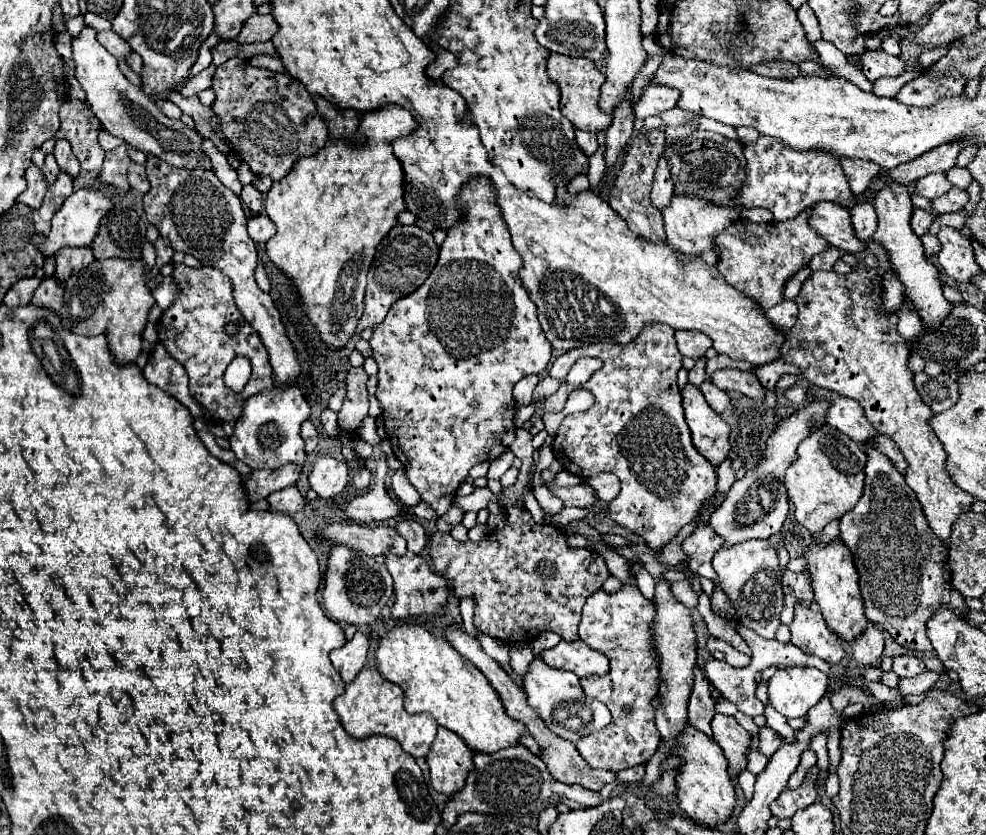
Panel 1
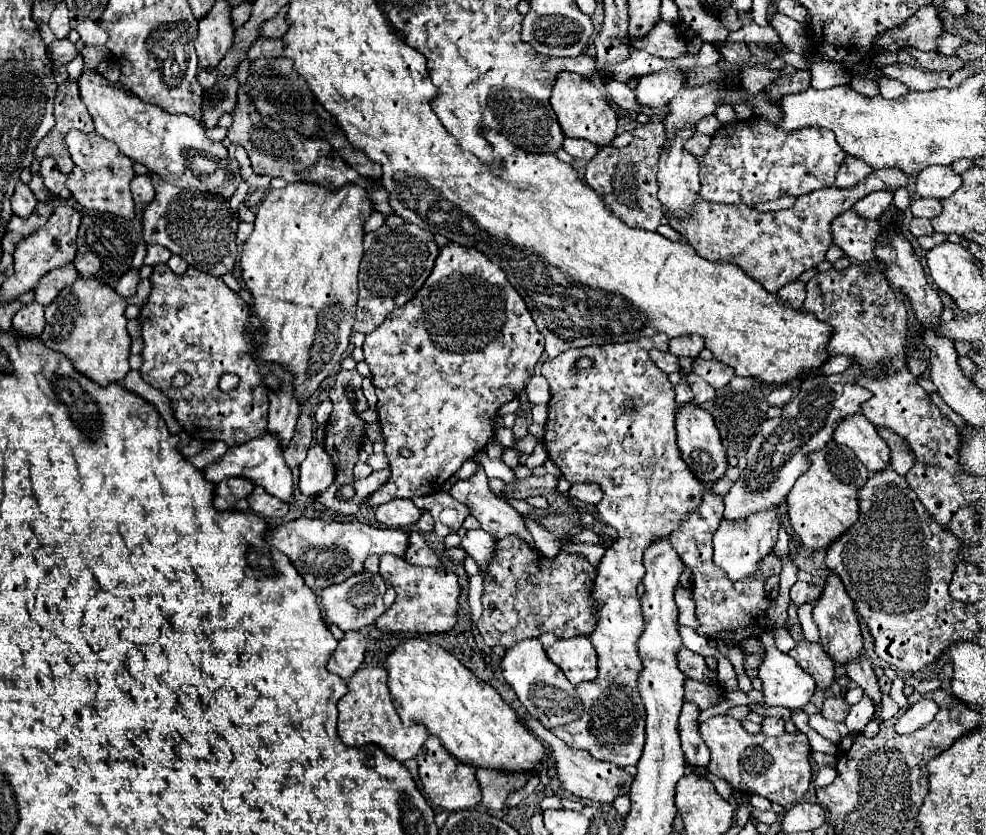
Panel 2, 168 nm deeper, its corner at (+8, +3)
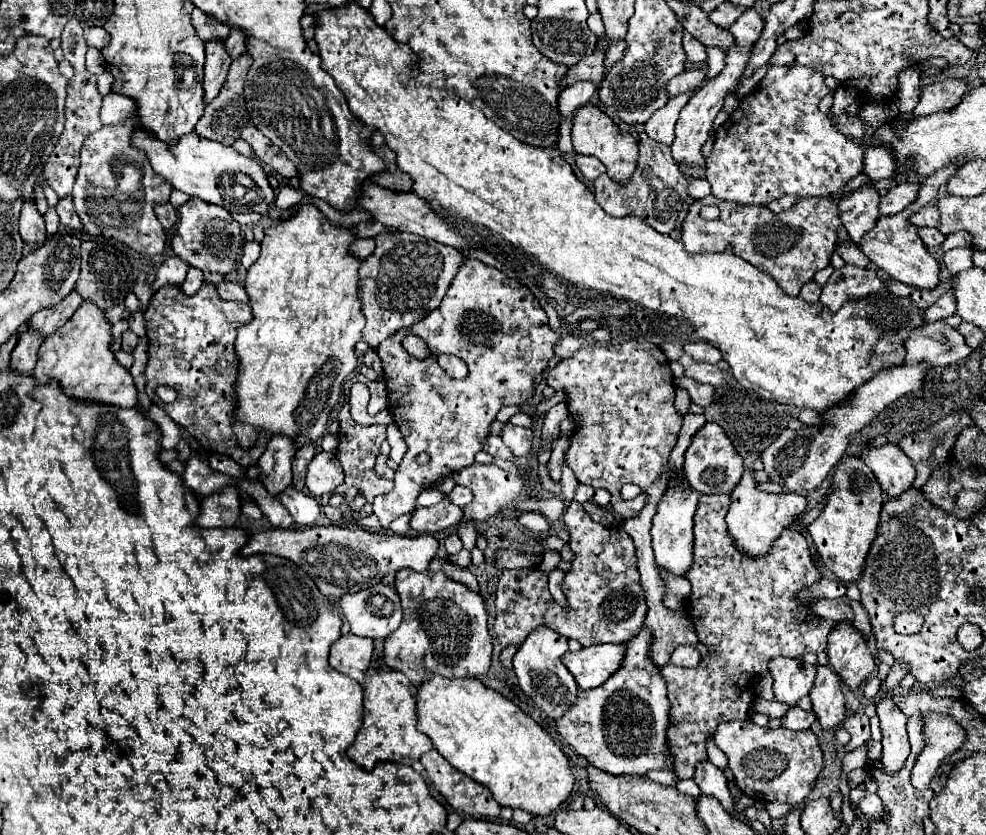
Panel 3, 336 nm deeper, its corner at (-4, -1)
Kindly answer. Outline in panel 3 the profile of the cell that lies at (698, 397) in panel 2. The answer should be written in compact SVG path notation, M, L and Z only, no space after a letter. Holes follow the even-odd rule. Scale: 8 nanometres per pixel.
M686 376L676 378L674 384L676 384L678 388L686 388L690 400L692 400L694 404L698 404L698 406L708 406L708 404L712 402L712 392L714 392L714 388L712 388L710 384L698 384L698 382L694 382L694 380L686 378Z

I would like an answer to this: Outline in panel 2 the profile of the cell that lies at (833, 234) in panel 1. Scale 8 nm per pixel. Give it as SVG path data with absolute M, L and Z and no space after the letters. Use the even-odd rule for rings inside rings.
M852 210L832 220L832 242L846 252L848 258L866 262L874 258L874 244L880 234L878 220L864 220Z

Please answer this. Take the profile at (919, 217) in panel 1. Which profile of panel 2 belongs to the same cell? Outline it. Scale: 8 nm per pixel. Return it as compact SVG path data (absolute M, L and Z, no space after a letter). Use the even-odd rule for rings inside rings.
M912 218L912 222L910 222L910 232L918 238L918 236L924 236L924 234L932 234L934 230L932 230L932 224L930 224L930 220L922 220L922 218Z

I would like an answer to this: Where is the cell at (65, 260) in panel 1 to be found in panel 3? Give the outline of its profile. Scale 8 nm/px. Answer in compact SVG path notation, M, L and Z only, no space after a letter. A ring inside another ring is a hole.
M74 290L70 292L70 296L66 296L64 302L60 302L58 306L46 308L36 312L30 320L28 320L28 328L36 330L42 338L50 338L60 326L64 326L64 322L68 322L68 318L72 318L72 314L76 312L76 308L82 304L80 294L76 294Z

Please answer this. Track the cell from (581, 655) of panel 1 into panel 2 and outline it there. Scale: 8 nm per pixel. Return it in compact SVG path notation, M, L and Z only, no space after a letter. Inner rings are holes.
M586 636L572 640L556 640L548 650L548 658L566 674L572 684L596 678L596 650Z

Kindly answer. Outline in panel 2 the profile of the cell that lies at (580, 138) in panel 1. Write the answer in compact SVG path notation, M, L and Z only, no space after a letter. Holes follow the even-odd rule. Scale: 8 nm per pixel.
M566 138L564 140L564 150L574 156L574 158L582 158L582 160L592 160L594 154L598 152L598 146L594 146L588 140L582 138Z

